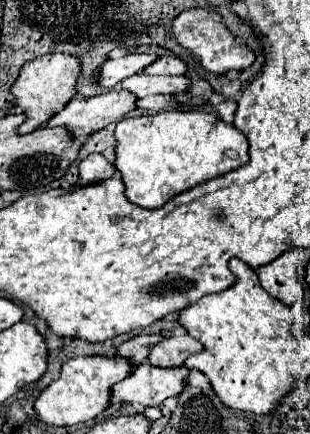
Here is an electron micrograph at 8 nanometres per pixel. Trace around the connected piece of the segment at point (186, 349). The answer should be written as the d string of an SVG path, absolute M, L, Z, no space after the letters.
M181 325L175 326L172 335L172 338L164 338L160 344L152 348L152 354L150 354L152 366L158 366L158 368L182 366L190 354L204 350L204 346L187 334L187 330Z

